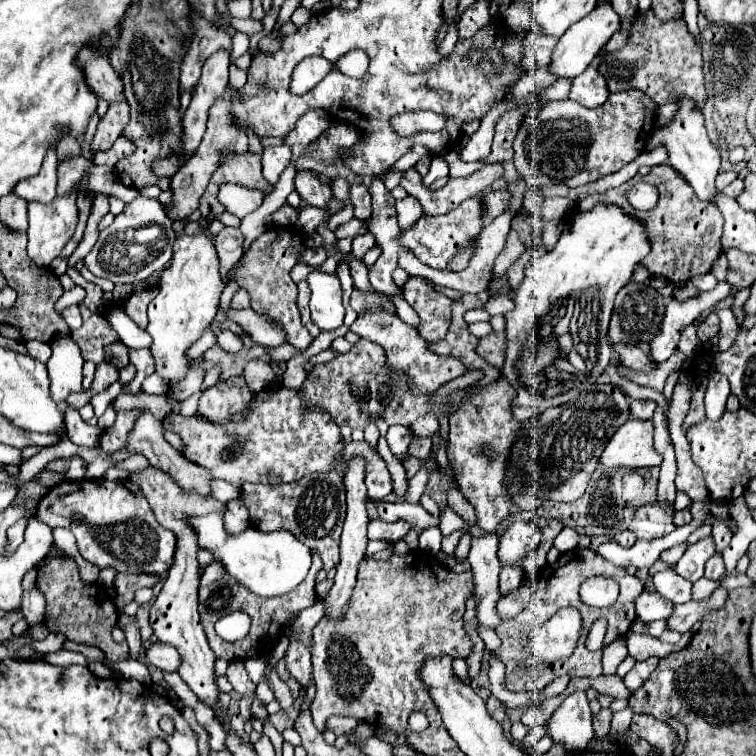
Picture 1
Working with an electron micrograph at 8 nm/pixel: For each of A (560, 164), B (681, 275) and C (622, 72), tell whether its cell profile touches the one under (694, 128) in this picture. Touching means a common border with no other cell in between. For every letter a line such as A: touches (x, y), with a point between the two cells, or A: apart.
A: touches (649, 137)
B: touches (688, 183)
C: touches (688, 99)

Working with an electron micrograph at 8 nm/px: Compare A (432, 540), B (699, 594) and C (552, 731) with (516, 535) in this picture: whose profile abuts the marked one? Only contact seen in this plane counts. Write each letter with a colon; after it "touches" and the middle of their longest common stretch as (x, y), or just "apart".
A: apart
B: apart
C: apart

